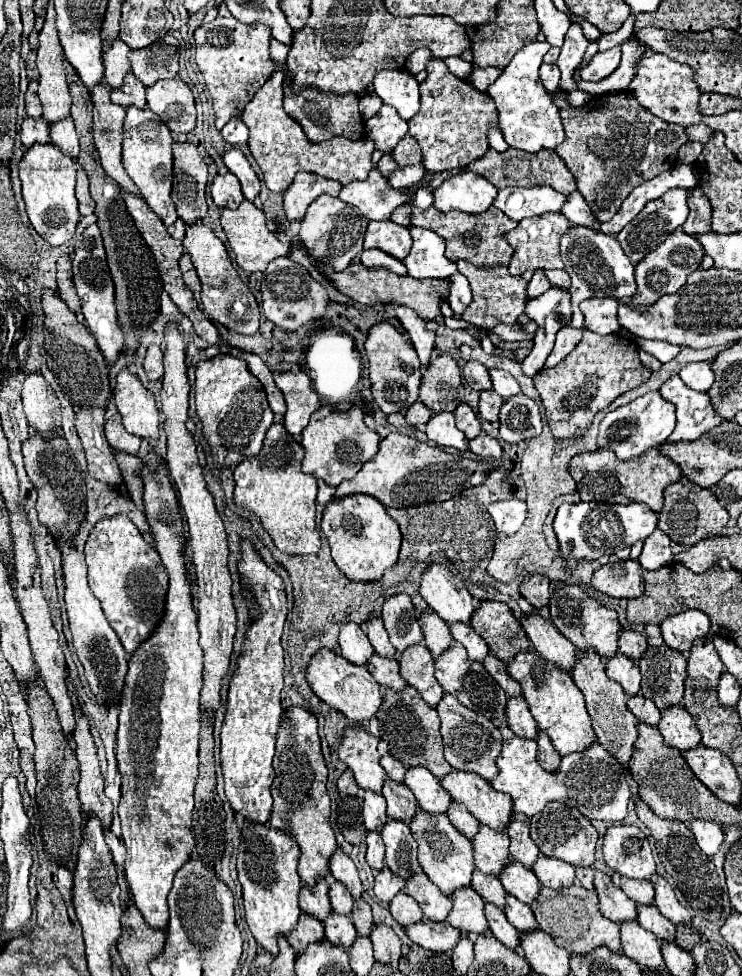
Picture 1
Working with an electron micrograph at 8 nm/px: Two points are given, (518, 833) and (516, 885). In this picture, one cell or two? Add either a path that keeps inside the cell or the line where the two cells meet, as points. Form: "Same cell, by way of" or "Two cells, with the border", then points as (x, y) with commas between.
Two cells, with the border (511, 859), (515, 860), (517, 863), (522, 864), (524, 868), (528, 868), (528, 870), (533, 870)

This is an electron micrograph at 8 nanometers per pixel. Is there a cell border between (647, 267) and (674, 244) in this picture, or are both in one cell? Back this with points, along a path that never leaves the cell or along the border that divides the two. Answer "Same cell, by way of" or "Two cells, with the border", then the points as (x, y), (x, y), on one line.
Same cell, by way of (660, 255)

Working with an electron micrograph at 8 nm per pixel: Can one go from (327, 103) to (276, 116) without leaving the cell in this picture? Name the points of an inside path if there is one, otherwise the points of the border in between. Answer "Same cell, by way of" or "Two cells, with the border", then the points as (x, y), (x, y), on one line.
Two cells, with the border (286, 72), (283, 93), (284, 110), (300, 124), (310, 142), (325, 142), (336, 136), (343, 136), (357, 141), (366, 138)

